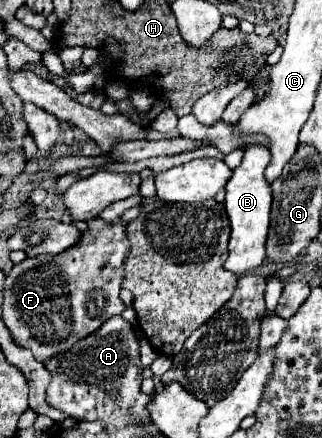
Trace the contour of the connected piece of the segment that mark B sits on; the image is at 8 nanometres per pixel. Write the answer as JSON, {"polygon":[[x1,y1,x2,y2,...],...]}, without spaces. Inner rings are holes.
{"polygon":[[250,145,244,149,242,163,234,169,230,181,226,183,226,213,230,217,232,233,228,245,228,259,224,269,232,271,234,275,256,271,266,261,266,237,268,237,268,223,270,223,270,203,272,203,272,189,264,179,264,169,270,161,270,153,264,145]]}

